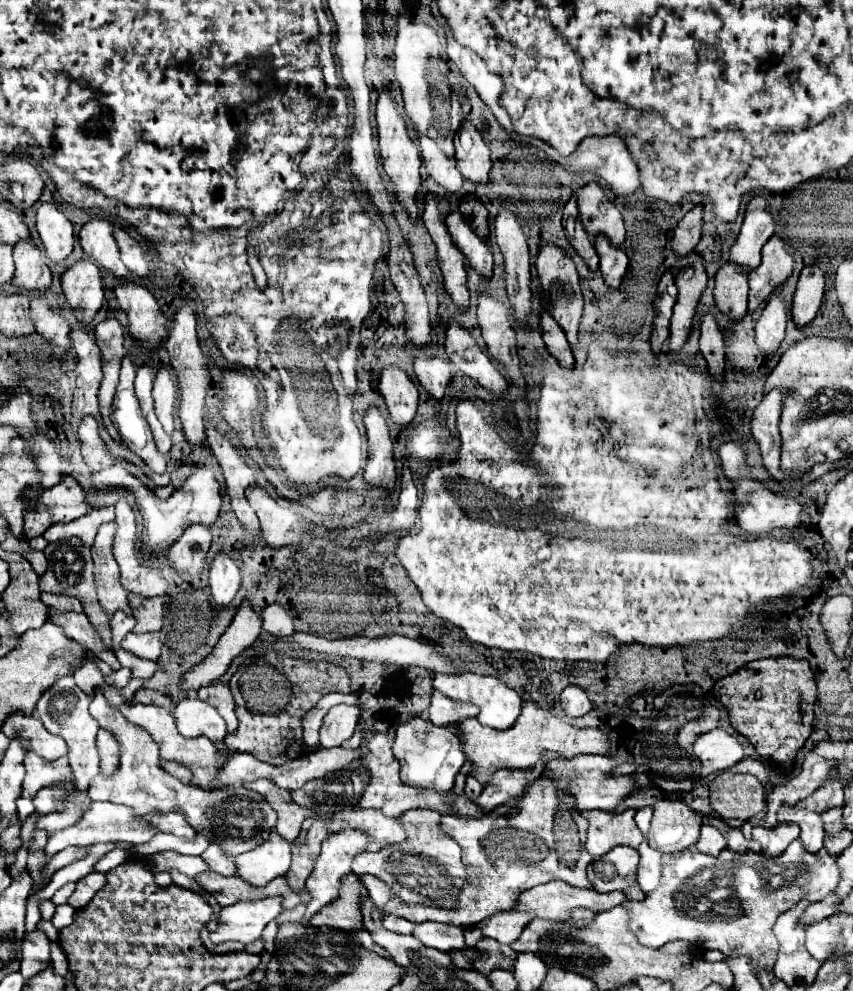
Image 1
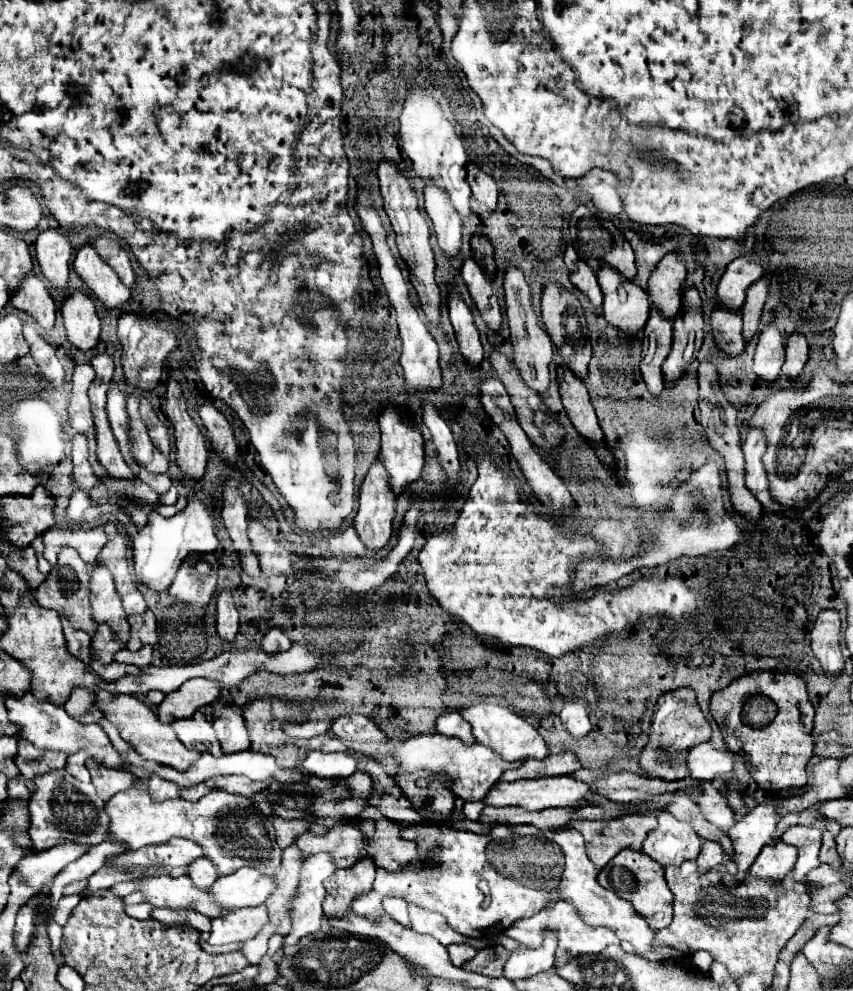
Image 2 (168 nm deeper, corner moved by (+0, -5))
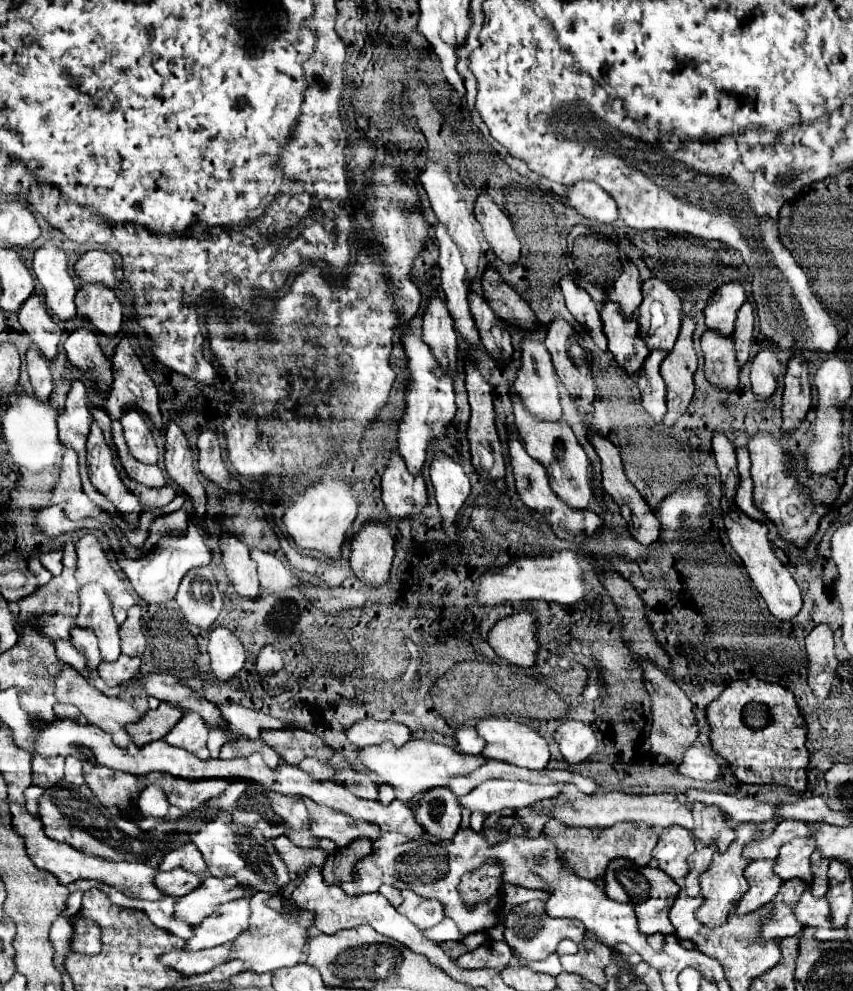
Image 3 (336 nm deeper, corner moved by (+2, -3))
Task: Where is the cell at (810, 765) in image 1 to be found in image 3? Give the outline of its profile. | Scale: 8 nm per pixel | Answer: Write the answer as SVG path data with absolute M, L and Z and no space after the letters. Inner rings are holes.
M746 822L746 824L738 824L736 826L736 840L728 846L726 852L718 852L712 858L712 864L708 866L708 870L700 876L700 896L704 898L704 904L696 910L696 918L700 920L700 924L708 926L708 928L716 928L720 924L724 924L724 920L728 920L728 914L736 908L736 904L742 900L744 892L748 890L748 882L744 878L744 868L748 866L748 858L742 856L742 848L750 842L752 832L758 826L754 822Z

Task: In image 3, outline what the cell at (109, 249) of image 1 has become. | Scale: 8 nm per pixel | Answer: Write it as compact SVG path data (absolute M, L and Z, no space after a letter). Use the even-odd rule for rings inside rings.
M82 284L76 294L78 316L88 320L100 334L112 338L122 332L122 304L102 284Z

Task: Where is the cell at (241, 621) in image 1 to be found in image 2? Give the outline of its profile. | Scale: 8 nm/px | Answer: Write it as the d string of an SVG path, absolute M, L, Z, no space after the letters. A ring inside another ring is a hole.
M192 678L184 682L178 690L166 694L158 706L158 716L162 722L174 722L180 718L190 718L196 710L212 704L220 696L220 686L208 678Z

